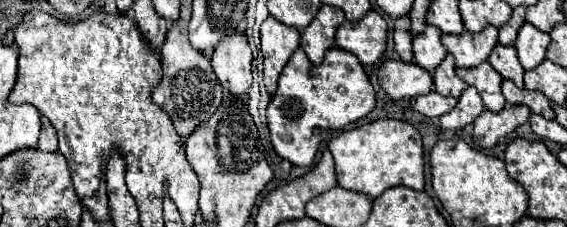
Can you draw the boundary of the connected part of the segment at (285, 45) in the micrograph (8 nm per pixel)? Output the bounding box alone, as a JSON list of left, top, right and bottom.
[261,17,301,91]

